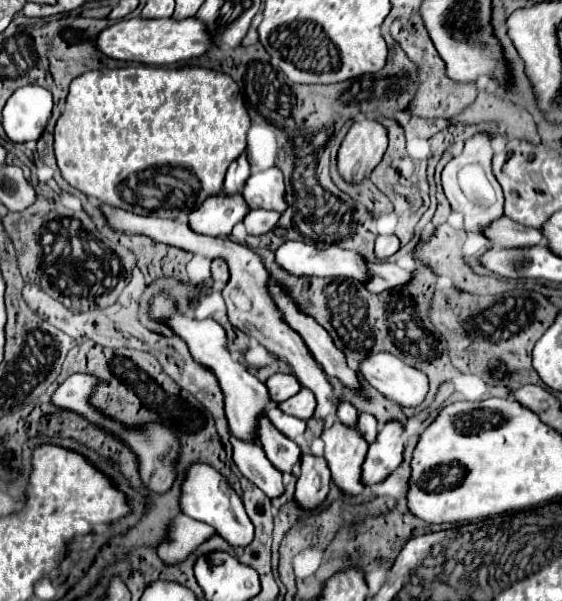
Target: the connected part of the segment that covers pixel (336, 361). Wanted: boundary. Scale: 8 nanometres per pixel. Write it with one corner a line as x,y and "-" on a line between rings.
281,291
279,295
273,295
273,299
275,299
277,307
281,307
285,321
303,337
305,345
309,347
309,351
317,359
317,363
323,367
323,371
331,379
339,379
345,387
361,393
363,385
361,385
359,371
355,371
347,365
343,351
339,351
335,347
333,339
327,335
327,331
323,331
323,327
319,327
319,323
315,323
315,319
303,315
291,303
291,297
285,291

